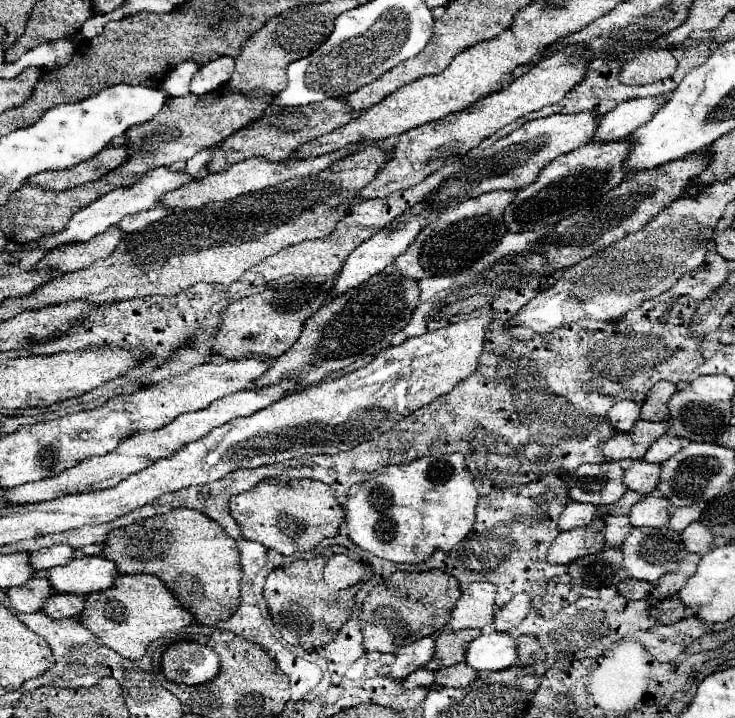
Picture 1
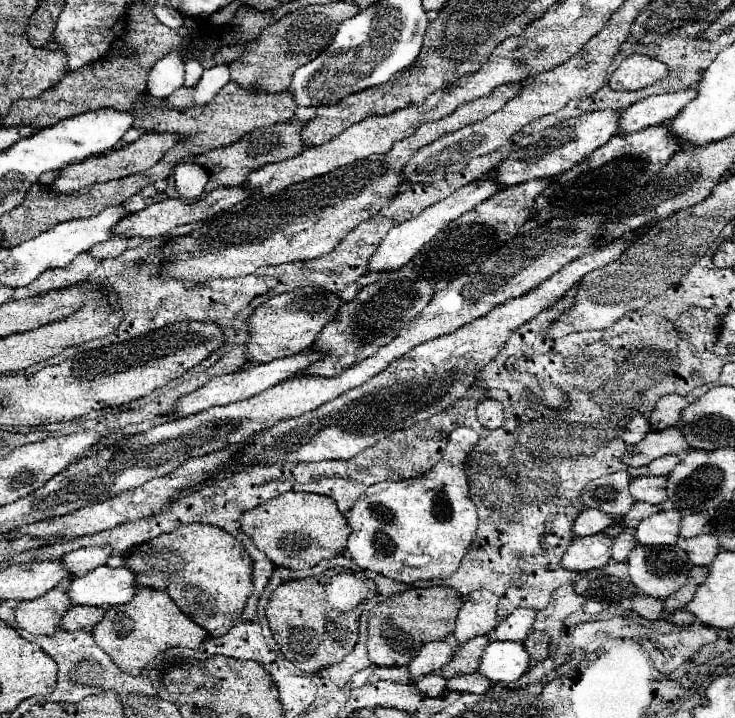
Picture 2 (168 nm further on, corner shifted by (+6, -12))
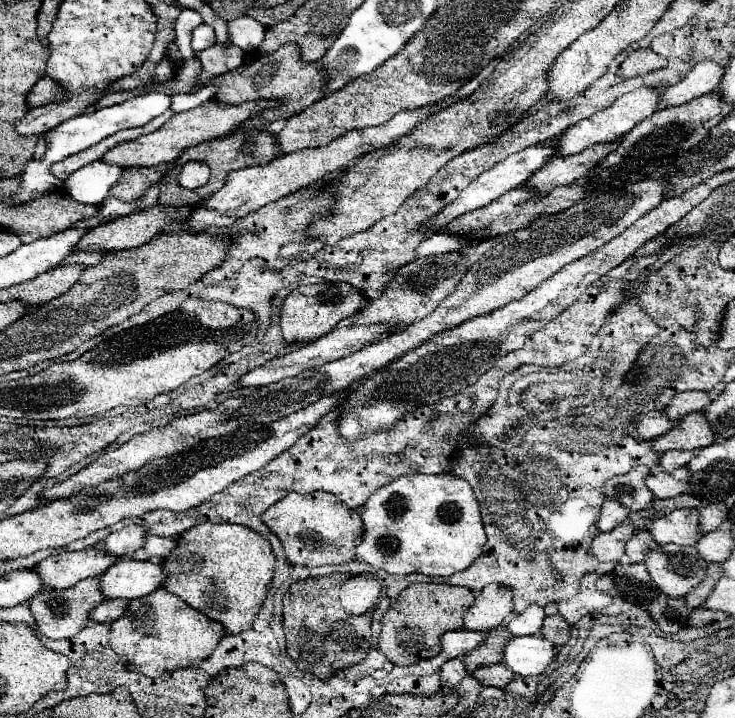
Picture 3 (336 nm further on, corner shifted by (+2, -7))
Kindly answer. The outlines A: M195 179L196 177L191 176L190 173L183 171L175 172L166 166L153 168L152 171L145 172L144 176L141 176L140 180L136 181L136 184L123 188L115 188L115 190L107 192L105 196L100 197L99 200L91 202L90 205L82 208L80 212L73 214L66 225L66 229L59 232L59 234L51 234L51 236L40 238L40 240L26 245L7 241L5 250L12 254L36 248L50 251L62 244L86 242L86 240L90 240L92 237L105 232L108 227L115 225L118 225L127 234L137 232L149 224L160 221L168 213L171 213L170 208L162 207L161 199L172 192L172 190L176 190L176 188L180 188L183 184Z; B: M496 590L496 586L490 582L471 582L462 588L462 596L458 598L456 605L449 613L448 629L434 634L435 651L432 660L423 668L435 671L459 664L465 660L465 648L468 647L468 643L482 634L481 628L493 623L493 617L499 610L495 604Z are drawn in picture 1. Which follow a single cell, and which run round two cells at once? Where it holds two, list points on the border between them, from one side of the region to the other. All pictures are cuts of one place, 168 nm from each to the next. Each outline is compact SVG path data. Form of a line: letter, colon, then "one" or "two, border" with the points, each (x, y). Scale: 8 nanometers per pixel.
A: two, border (160, 205), (130, 213), (116, 224)
B: two, border (447, 629), (476, 628), (480, 630)

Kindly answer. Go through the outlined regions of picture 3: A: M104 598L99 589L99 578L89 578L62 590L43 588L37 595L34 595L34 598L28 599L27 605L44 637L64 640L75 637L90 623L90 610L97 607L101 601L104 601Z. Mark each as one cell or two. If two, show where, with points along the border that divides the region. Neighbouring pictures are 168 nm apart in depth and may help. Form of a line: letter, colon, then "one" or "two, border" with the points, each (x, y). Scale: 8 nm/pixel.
A: one

